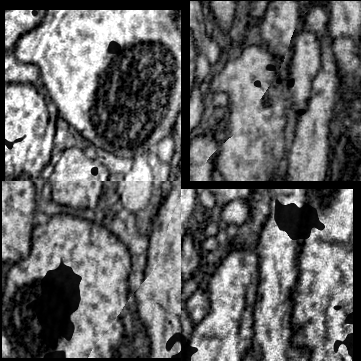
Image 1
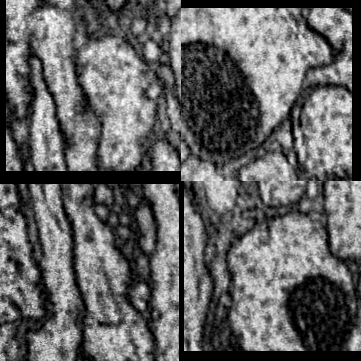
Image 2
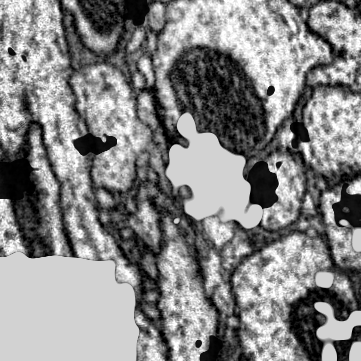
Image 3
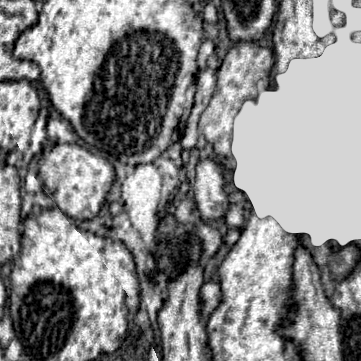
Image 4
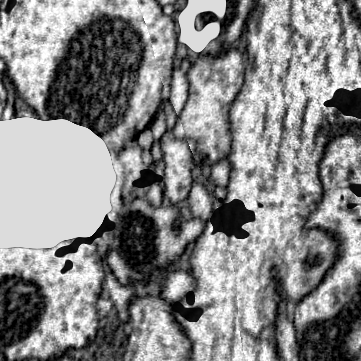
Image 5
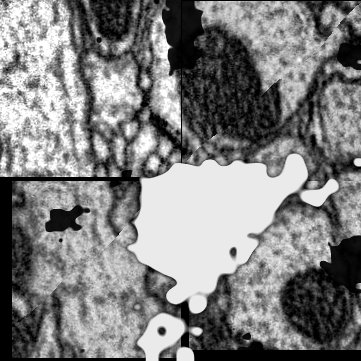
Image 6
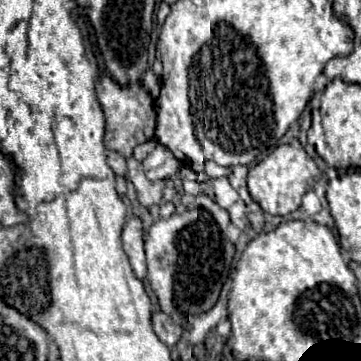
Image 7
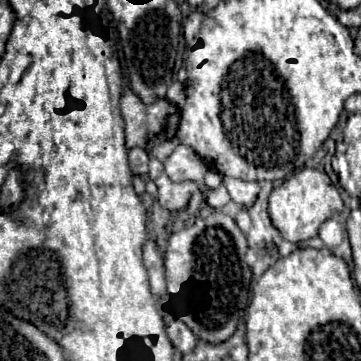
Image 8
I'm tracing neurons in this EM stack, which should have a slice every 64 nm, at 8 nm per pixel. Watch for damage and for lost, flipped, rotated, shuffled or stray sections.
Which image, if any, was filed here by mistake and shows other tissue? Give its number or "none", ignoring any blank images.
none

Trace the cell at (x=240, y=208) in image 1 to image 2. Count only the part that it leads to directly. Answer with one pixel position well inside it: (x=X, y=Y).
(x=103, y=194)

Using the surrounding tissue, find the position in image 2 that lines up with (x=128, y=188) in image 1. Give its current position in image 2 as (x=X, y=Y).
(x=230, y=185)

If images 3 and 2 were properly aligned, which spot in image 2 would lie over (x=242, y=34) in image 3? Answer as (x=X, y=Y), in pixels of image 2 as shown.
(x=241, y=30)

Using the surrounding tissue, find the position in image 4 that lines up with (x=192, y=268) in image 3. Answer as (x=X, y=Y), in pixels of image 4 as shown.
(x=173, y=251)

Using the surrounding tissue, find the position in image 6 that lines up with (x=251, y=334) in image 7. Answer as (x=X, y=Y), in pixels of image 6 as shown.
(x=246, y=315)

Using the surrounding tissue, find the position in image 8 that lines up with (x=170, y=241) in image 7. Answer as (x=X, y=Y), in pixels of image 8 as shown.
(x=190, y=251)

